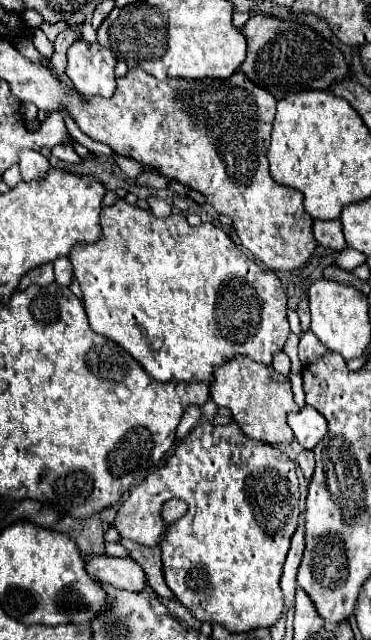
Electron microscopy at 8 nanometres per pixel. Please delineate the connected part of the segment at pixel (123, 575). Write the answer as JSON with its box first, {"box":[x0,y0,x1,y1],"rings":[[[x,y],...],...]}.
{"box":[86,555,148,593],"rings":[[[90,555],[86,559],[86,571],[100,583],[110,583],[118,589],[128,589],[142,593],[148,583],[142,567],[130,557],[108,557],[108,555]]]}

